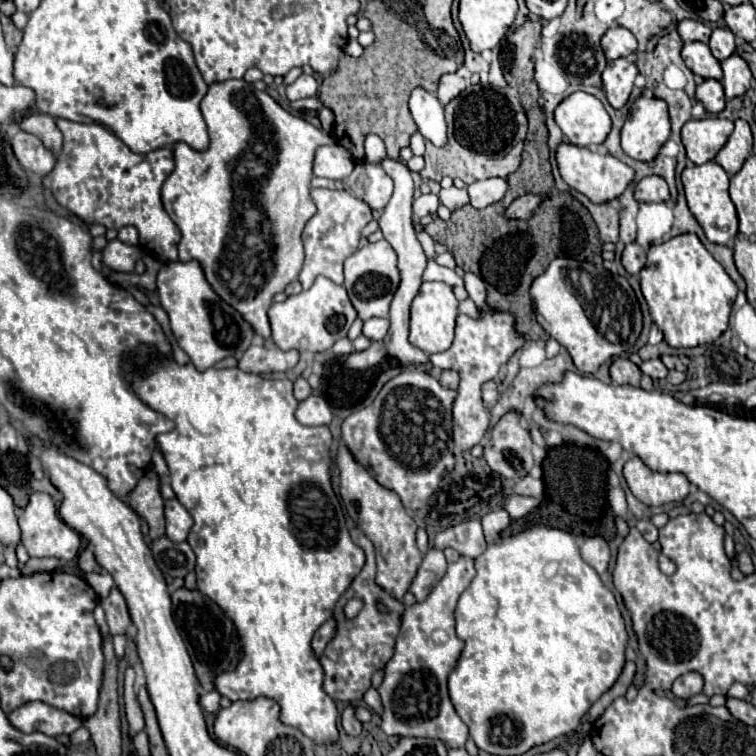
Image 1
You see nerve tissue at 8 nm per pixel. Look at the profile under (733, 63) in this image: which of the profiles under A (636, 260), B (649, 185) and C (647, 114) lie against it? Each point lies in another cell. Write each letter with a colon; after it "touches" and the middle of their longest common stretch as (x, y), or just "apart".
A: apart
B: apart
C: apart

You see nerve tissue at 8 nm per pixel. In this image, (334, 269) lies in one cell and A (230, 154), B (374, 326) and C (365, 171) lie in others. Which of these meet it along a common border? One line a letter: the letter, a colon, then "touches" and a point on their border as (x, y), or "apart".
A: touches (303, 229)
B: apart
C: touches (360, 199)

